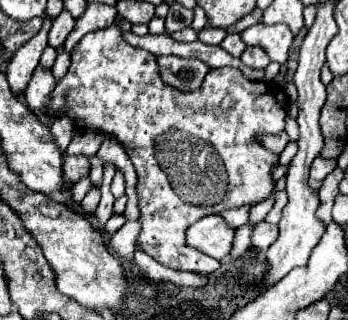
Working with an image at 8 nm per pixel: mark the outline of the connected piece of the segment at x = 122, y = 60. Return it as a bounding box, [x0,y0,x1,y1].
[45,25,287,275]

